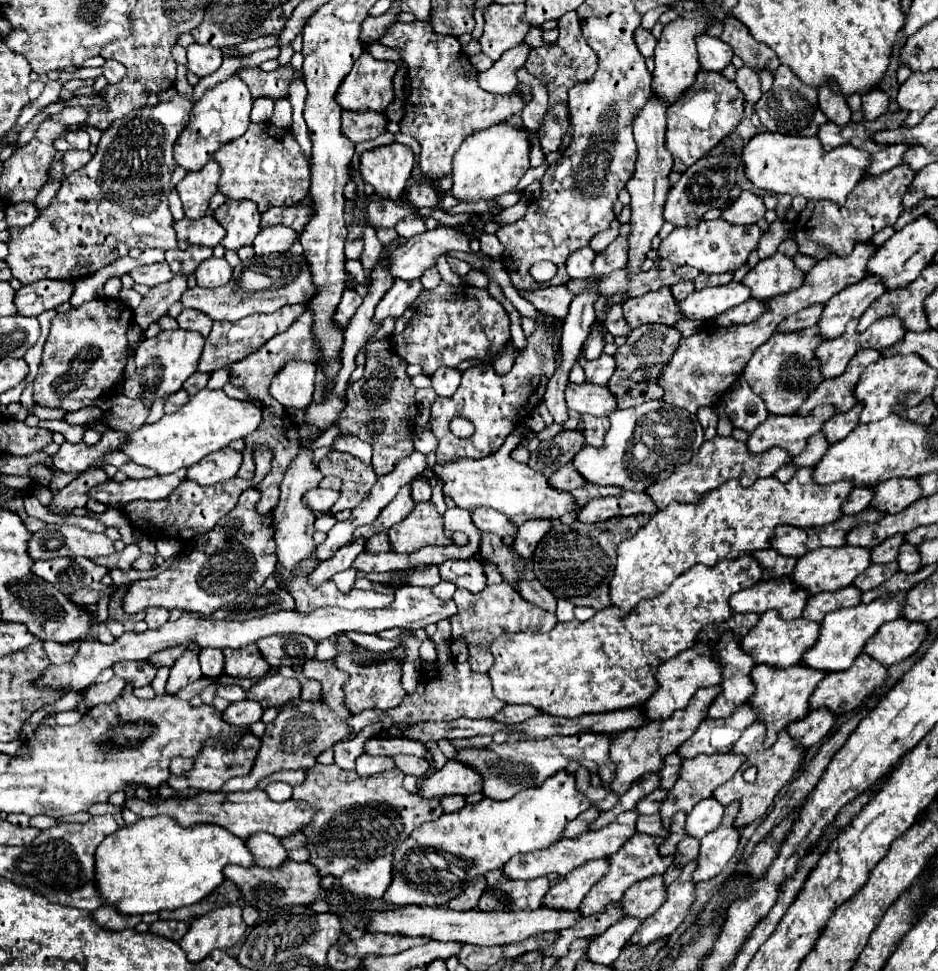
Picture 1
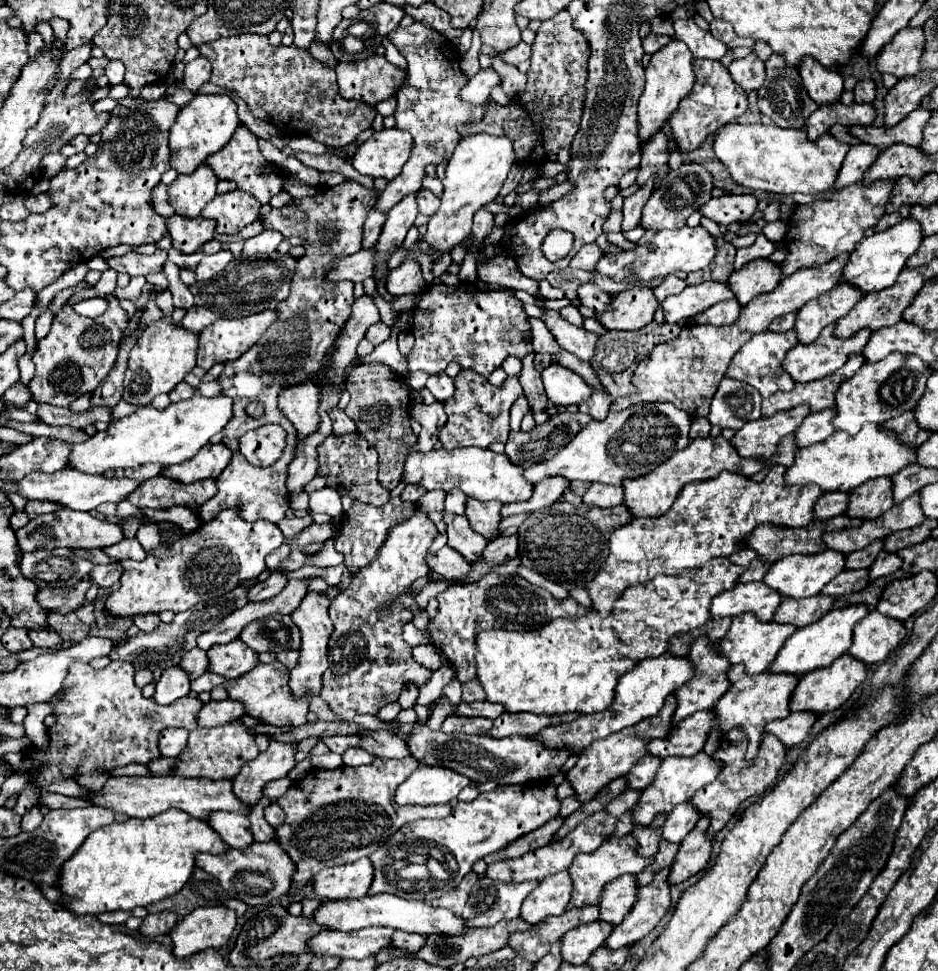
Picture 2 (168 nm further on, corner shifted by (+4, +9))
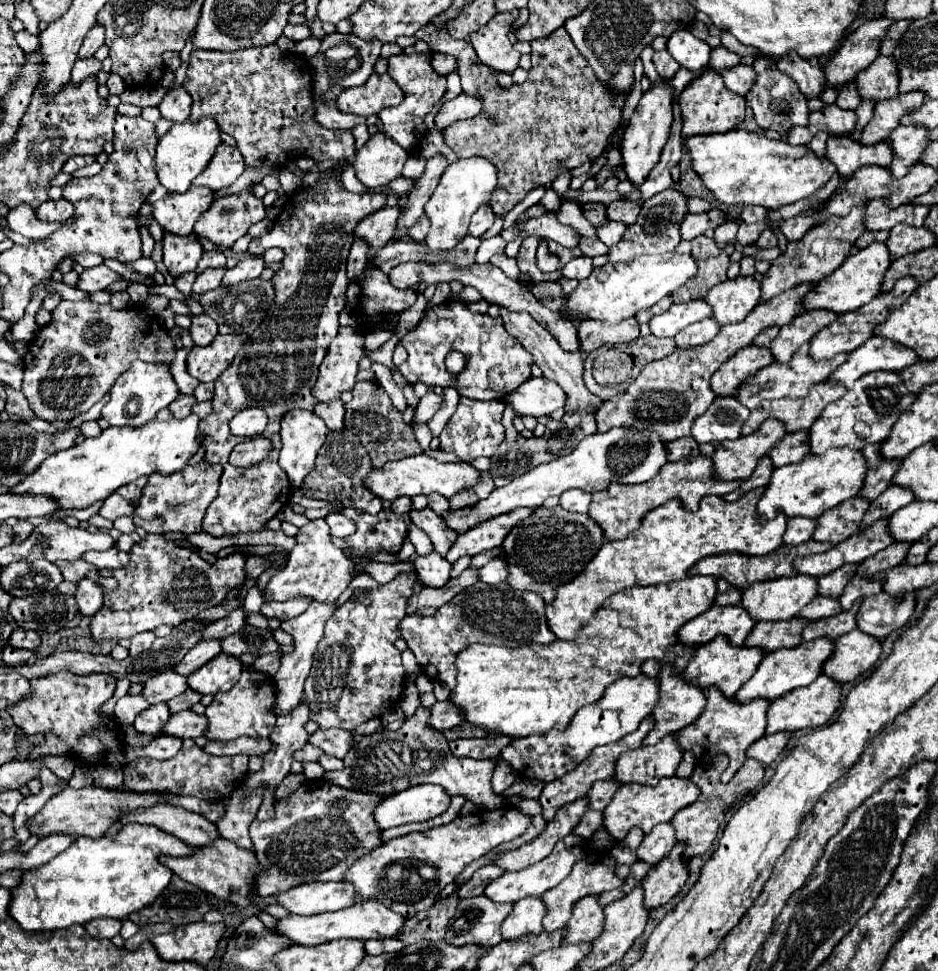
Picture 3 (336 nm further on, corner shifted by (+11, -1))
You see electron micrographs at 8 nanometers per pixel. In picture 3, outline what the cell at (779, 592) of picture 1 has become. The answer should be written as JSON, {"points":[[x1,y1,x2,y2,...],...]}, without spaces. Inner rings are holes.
{"points":[[711,607,709,611,697,615,685,627,681,627,679,643,689,647,699,647,717,635,725,635,733,645,743,645,745,637,753,629,755,621,741,607]]}

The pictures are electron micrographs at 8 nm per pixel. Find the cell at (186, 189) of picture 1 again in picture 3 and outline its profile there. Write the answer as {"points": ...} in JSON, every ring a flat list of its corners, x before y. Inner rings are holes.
{"points":[[191,185,189,191,185,191,185,193,169,193,165,199,155,201,153,217,165,231,169,231,173,235,191,235,195,221,209,209,211,203,213,203,213,191,209,191,207,187]]}

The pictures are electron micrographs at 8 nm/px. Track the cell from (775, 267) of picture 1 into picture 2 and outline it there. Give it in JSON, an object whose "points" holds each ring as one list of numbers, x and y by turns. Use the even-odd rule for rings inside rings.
{"points":[[754,259,740,271,734,271,728,279,728,287,734,291,740,305,746,305,760,293,776,289,782,279,782,269,770,259]]}

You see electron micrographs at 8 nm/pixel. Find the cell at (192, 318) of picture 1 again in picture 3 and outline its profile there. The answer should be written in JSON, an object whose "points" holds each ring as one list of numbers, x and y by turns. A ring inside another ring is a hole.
{"points":[[197,315,193,317,193,325,189,331,191,331,195,345,209,345,219,333,219,327,209,315]]}

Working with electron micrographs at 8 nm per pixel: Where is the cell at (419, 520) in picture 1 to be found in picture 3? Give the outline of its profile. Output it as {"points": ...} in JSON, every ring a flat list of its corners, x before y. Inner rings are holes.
{"points":[[399,573,379,591,369,589,349,599,325,625,321,647,313,655,313,667,305,683,305,701,311,709,309,719,319,727,355,729,373,717,381,717,397,703,403,693,405,669,395,641,399,639,399,621,405,617,413,585,415,579,411,575]]}

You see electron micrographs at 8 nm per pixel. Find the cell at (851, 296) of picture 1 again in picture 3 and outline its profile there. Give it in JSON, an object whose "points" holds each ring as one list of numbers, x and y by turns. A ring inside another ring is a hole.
{"points":[[805,311,797,317,793,317,787,325,781,327,779,335,773,339,769,351,779,363,787,363,793,353,803,345,809,343,809,339,827,327,837,315,827,313,827,311]]}

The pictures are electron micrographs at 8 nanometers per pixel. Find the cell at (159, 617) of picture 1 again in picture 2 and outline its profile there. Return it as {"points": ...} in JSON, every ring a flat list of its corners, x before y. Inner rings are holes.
{"points":[[140,613,140,615,134,615,134,625,140,631,154,631,160,625,160,617,158,613]]}

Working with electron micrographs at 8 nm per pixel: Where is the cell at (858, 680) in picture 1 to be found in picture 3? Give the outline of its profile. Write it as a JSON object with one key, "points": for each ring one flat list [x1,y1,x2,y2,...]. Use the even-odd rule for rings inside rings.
{"points":[[819,675,809,687,799,687,797,691,791,691,789,695,783,695,781,699,775,699,767,709,767,729,765,733,777,733,777,731,799,731,809,727,821,727,827,723,827,719,835,713,841,699,841,687,833,679]]}

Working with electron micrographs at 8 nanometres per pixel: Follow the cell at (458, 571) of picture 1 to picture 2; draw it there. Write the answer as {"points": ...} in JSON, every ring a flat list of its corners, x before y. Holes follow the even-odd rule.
{"points":[[448,545,442,547,434,555,426,555,426,561,436,575,440,575,448,581,466,581,468,569,472,569,472,565,456,549,452,549]]}

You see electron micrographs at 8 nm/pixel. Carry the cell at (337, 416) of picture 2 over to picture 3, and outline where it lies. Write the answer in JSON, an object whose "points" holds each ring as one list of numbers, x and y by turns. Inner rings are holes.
{"points":[[331,401,331,403,317,403,315,405,315,415,319,415,329,431,341,431,343,429,343,415,345,407,341,401]]}

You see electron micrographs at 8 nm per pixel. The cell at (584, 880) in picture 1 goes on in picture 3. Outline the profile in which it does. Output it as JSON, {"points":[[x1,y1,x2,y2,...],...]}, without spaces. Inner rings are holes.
{"points":[[525,897,521,903,513,905,513,911,501,925,503,939,521,939,525,935,539,935,543,931,543,917,545,917,545,905,539,897]]}

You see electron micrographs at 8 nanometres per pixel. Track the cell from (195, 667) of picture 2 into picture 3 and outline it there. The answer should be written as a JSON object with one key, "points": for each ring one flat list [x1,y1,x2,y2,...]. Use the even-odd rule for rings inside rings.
{"points":[[165,671,161,675,151,677,147,683,143,683,143,691,141,695,147,699,147,703,163,703,169,701,177,695,181,695,183,691,187,691,187,677,173,673,173,671]]}

